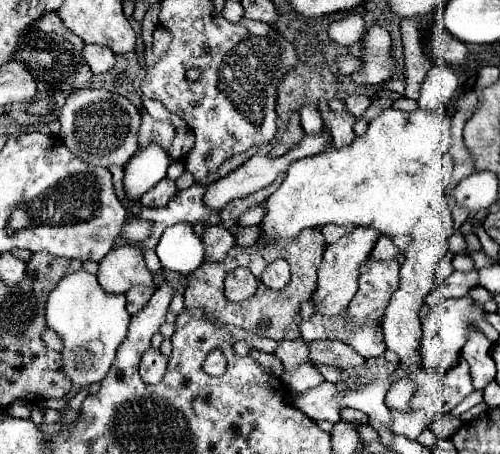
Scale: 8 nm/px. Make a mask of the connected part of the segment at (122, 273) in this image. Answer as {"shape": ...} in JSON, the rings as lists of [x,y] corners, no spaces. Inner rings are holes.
{"shape":[[[126,244],[112,248],[102,258],[98,282],[110,294],[124,294],[136,284],[154,286],[154,276],[144,264],[142,248]]]}

